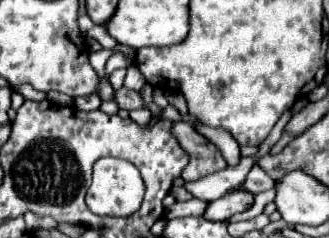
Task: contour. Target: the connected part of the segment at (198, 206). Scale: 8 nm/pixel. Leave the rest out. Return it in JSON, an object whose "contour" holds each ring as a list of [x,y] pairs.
{"contour":[[[191,198],[187,202],[177,202],[173,208],[169,208],[169,212],[165,214],[169,220],[171,218],[183,218],[183,216],[203,216],[207,208],[207,202],[199,200],[199,198]]]}

